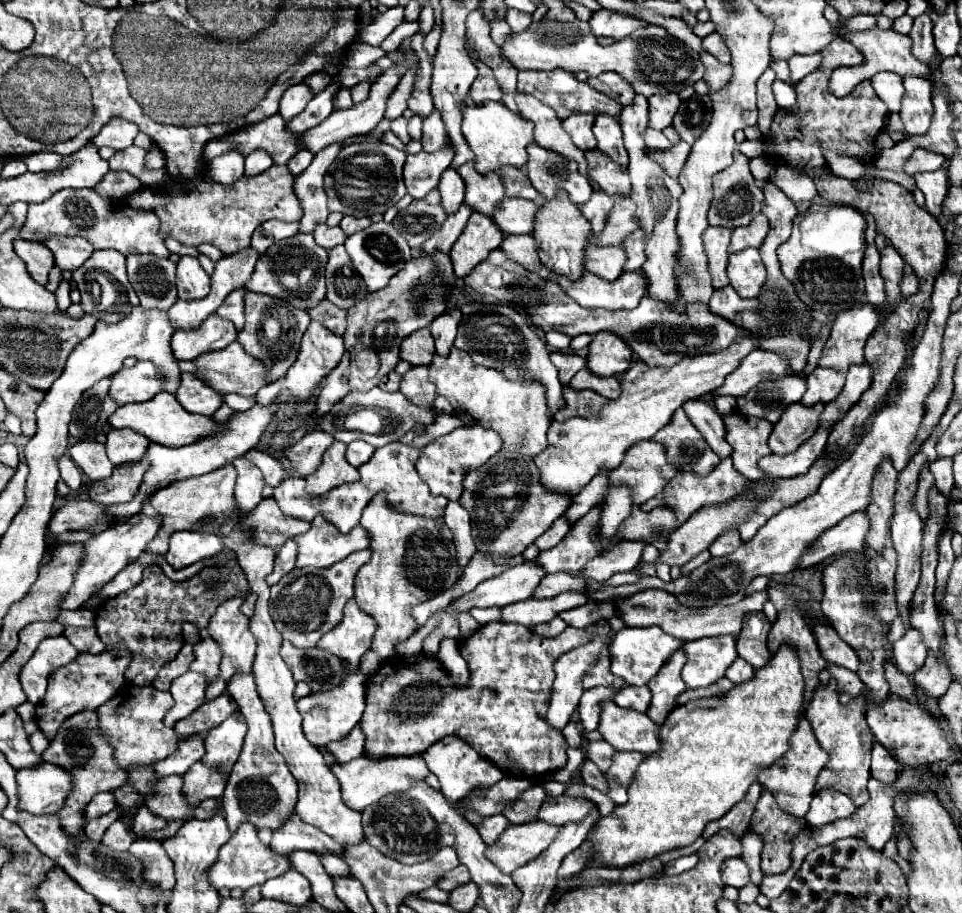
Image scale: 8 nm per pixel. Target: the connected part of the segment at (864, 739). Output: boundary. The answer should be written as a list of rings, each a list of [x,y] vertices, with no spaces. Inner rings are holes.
[[[830,680],[827,685],[822,683],[814,691],[812,703],[806,711],[806,719],[812,725],[816,741],[824,751],[828,751],[830,761],[826,763],[824,771],[816,777],[816,791],[820,789],[834,789],[852,799],[856,807],[868,801],[866,783],[870,779],[870,751],[874,745],[874,735],[868,731],[868,723],[864,719],[864,699],[852,699],[848,705],[842,705],[836,690],[836,683]]]

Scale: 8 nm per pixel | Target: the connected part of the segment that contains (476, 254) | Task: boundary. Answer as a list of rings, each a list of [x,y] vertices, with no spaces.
[[[474,211],[460,239],[450,249],[456,275],[466,277],[480,261],[488,257],[490,251],[500,249],[502,241],[504,233],[496,227],[496,223],[488,215]]]

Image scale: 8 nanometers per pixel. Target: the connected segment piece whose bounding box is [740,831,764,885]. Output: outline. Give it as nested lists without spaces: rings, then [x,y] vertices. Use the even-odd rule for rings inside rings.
[[[750,831],[742,837],[742,859],[744,863],[748,863],[750,867],[750,875],[752,875],[752,883],[754,885],[760,885],[760,879],[762,879],[762,871],[760,871],[760,851],[762,851],[762,839]]]

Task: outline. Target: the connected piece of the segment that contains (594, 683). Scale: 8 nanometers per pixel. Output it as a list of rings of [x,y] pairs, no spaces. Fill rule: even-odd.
[[[608,647],[600,651],[600,659],[596,661],[596,667],[588,669],[588,675],[584,675],[584,689],[594,689],[594,687],[612,687],[614,691],[620,691],[626,687],[624,679],[616,679],[610,671],[610,659],[608,659]]]

